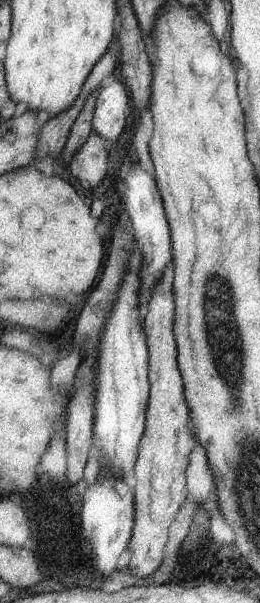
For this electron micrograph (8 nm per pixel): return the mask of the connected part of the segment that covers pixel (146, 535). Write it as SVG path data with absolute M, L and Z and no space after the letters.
M170 263L152 293L147 294L149 299L145 303L142 315L144 320L142 326L147 334L148 378L151 382L151 391L148 397L144 435L140 439L139 453L134 469L136 481L133 489L135 517L132 536L126 553L127 557L131 557L129 571L137 577L149 577L163 561L163 548L165 546L163 543L167 543L171 523L175 521L175 517L177 517L177 513L179 513L179 509L181 509L181 505L185 503L185 497L187 497L187 493L185 493L185 469L187 469L187 463L189 463L191 449L195 447L195 439L193 439L191 429L189 429L188 405L185 405L183 374L180 369L177 369L179 356L177 355L178 349L175 349L176 339L173 339L173 332L175 331L173 309L176 309L176 305L173 305L174 289L167 289L171 283L173 283L173 269L171 269Z

